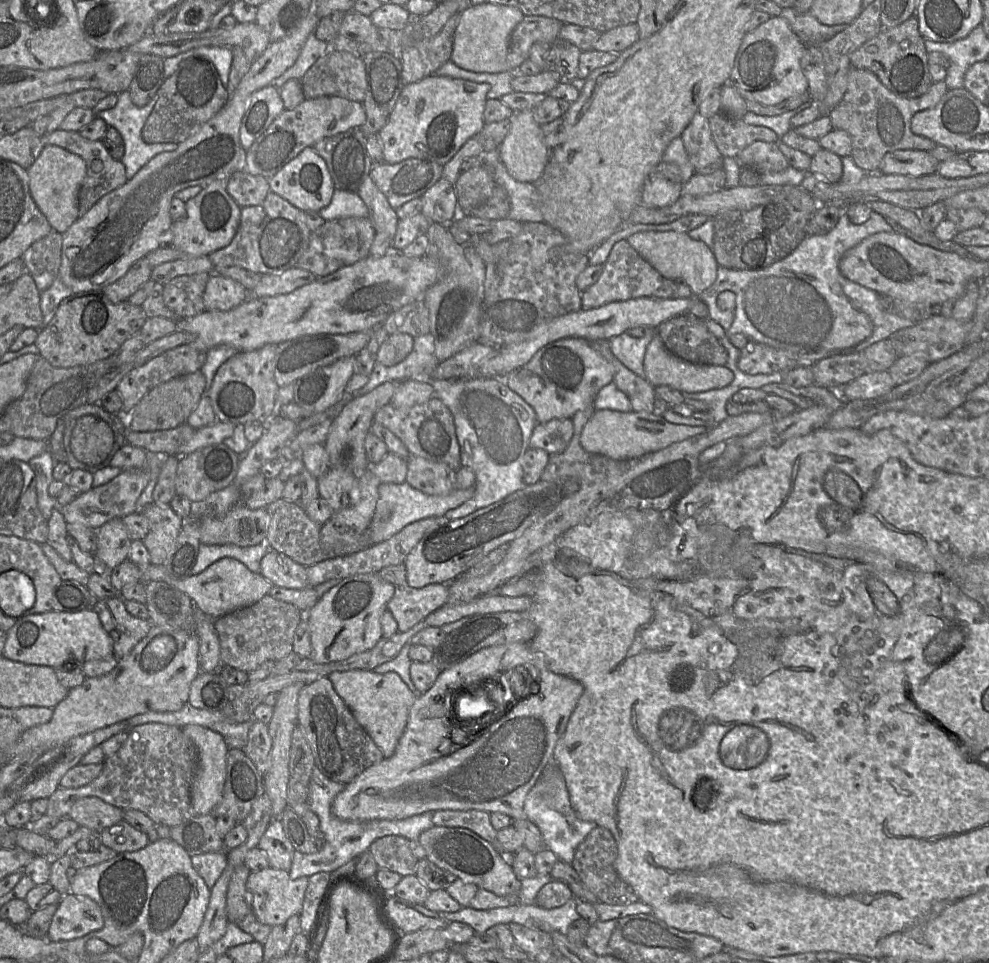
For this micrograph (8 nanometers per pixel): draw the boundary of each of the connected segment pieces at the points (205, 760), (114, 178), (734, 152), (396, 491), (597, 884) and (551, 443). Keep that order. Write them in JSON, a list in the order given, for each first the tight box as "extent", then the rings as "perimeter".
[{"extent":[181,724,229,816],"perimeter":[[[188,724],[181,727],[182,732],[194,743],[197,749],[197,763],[191,783],[191,804],[196,816],[213,815],[213,810],[222,800],[229,751],[222,735],[206,727]]]},{"extent":[42,129,128,217],"perimeter":[[[57,129],[42,137],[44,145],[56,145],[80,156],[86,163],[86,175],[82,182],[79,196],[79,214],[82,217],[104,195],[124,185],[128,178],[124,164],[112,158],[101,140],[88,140],[79,131],[65,131]]]},{"extent":[709,112,778,157],"perimeter":[[[723,112],[709,118],[713,140],[723,157],[737,157],[745,147],[755,141],[778,142],[776,132],[765,126],[745,123]]]},{"extent":[370,482,475,545],"perimeter":[[[408,482],[401,484],[380,483],[379,500],[370,526],[370,545],[381,543],[399,533],[407,525],[424,518],[444,516],[447,511],[457,508],[474,496],[475,488],[470,486],[454,490],[448,495],[430,495],[414,488]]]},{"extent":[572,826,639,905],"perimeter":[[[598,826],[578,845],[572,865],[582,882],[596,895],[599,902],[609,905],[630,905],[638,902],[639,897],[617,873],[615,869],[617,856],[618,845],[613,834],[607,828]]]},{"extent":[530,418,574,454],"perimeter":[[[556,418],[545,423],[536,423],[530,437],[531,448],[541,448],[549,454],[563,452],[574,434],[570,418]]]}]

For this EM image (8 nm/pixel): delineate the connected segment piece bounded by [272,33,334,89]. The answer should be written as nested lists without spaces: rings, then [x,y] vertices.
[[[314,33],[310,34],[295,63],[275,78],[272,85],[280,89],[290,79],[300,80],[315,61],[332,48],[334,48],[334,43],[326,43],[317,39]]]

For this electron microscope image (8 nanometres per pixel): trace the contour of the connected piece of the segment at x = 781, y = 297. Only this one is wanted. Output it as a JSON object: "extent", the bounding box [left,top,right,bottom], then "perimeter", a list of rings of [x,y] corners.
{"extent":[696,210,916,364],"perimeter":[[[843,210],[837,225],[833,229],[822,235],[807,235],[791,254],[767,268],[761,270],[737,270],[719,265],[717,268],[717,276],[713,284],[696,297],[698,297],[703,302],[705,296],[707,296],[710,292],[722,292],[725,290],[732,291],[736,297],[736,306],[734,309],[735,317],[733,323],[728,329],[729,334],[741,333],[752,339],[754,342],[766,344],[777,349],[788,351],[795,356],[796,361],[811,361],[812,364],[814,364],[819,360],[834,354],[849,354],[860,351],[872,345],[873,343],[889,338],[892,334],[899,330],[911,327],[916,324],[907,318],[901,317],[895,313],[888,311],[884,306],[884,300],[881,298],[881,295],[878,292],[849,280],[842,275],[839,269],[839,262],[849,249],[858,245],[861,241],[870,235],[879,232],[893,232],[893,228],[878,212],[877,215],[870,214],[870,217],[866,222],[862,224],[855,224],[847,216],[846,211]]]}

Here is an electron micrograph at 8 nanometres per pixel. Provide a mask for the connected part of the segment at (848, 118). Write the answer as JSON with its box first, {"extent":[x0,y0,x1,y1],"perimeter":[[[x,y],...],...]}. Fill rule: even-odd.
{"extent":[828,67,947,174],"perimeter":[[[851,67],[847,89],[842,101],[828,114],[833,129],[846,131],[851,138],[851,157],[867,174],[879,172],[885,154],[896,150],[931,152],[937,145],[933,140],[911,130],[912,117],[920,111],[935,107],[947,93],[945,81],[935,82],[930,90],[918,98],[903,98],[887,89],[872,72]]]}

